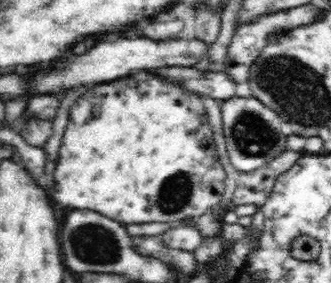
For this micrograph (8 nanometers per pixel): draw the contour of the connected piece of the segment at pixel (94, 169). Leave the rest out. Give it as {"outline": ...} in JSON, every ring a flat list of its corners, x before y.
{"outline":[[134,73,125,77,100,83,100,86,92,86,88,92,72,104,69,111,66,132,61,140,59,157,55,167,55,187,50,191,52,201,62,211,74,208,89,208,120,222,165,222,171,225,182,223,186,218,197,219,200,215,207,213,212,208,217,207,222,202,222,196,226,192,226,170,216,151,214,142,214,132,210,128,208,116,206,116,205,100,202,94,185,88,184,80,177,80,177,77,162,75,162,73]]}

